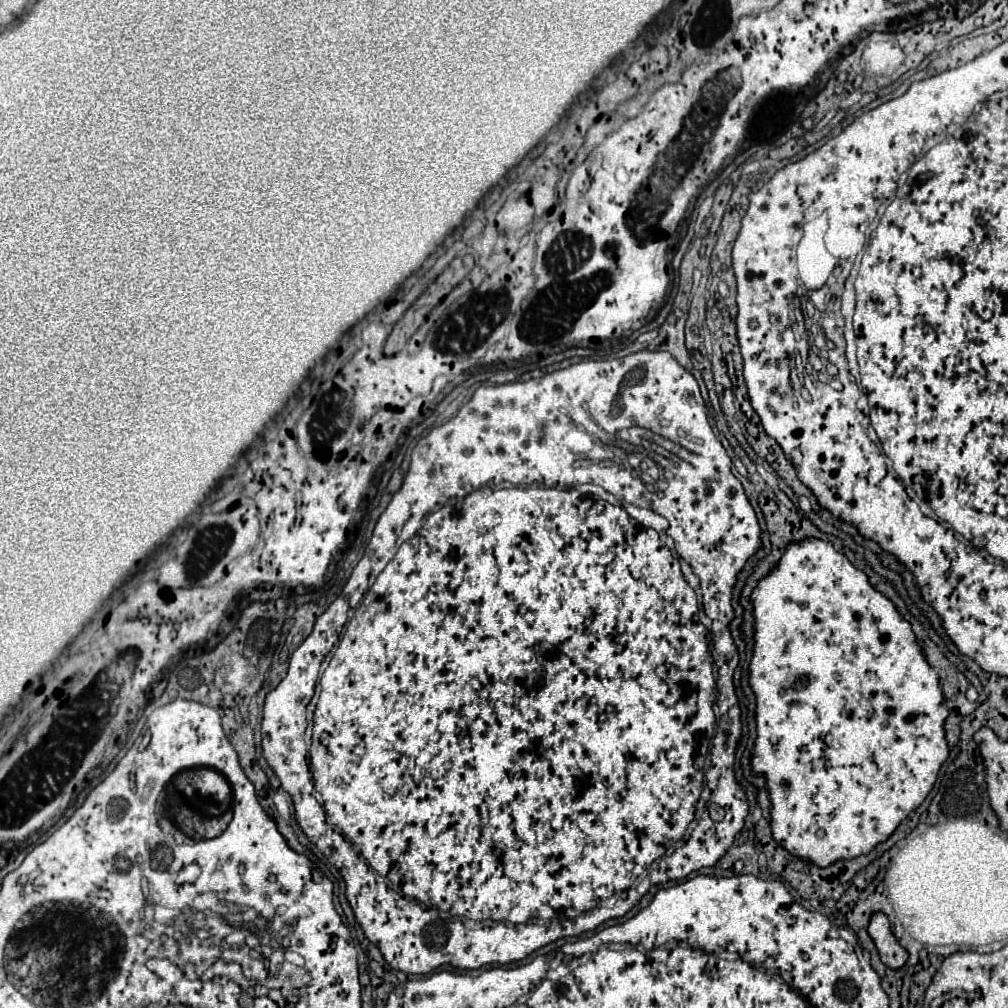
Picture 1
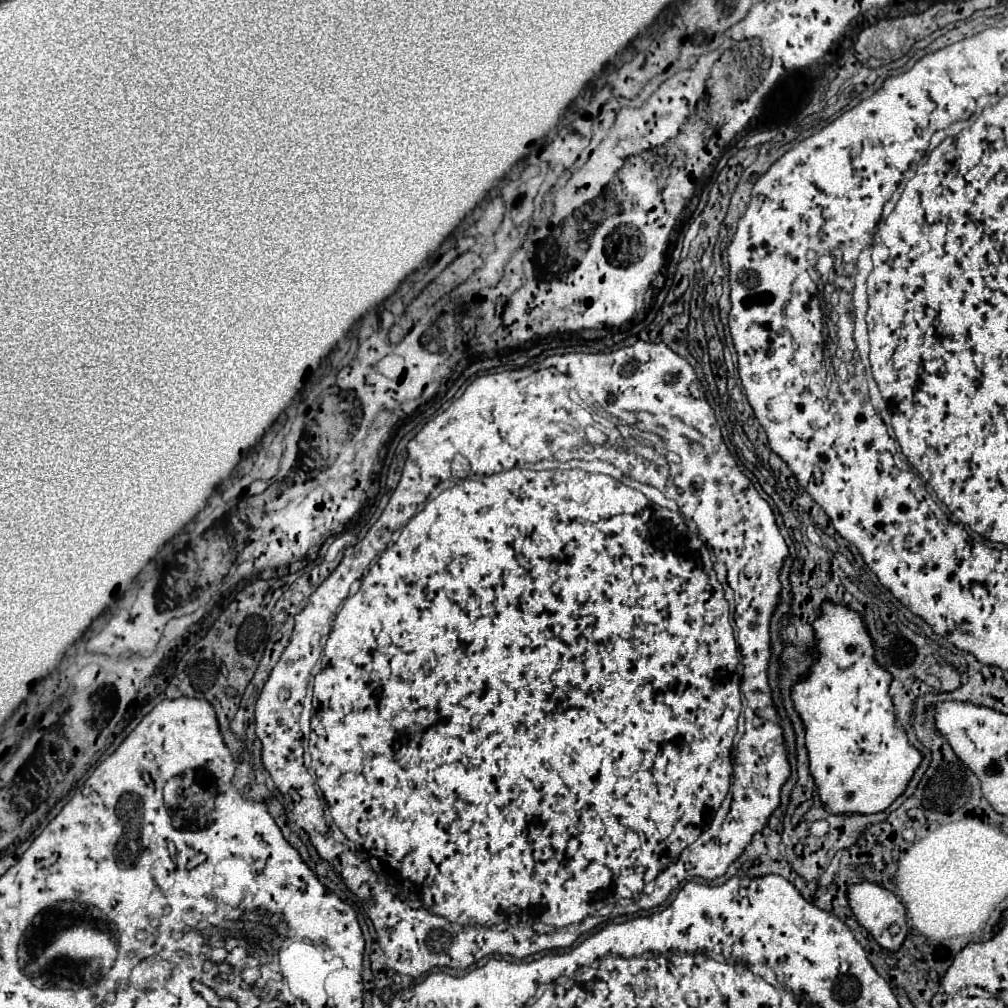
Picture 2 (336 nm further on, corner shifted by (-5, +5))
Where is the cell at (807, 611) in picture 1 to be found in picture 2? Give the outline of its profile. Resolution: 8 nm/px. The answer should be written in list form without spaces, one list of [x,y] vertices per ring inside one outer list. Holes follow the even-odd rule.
[[[824,602],[814,632],[820,656],[808,678],[792,688],[792,700],[806,726],[810,772],[820,800],[834,814],[882,812],[906,790],[922,754],[894,726],[894,704],[888,696],[892,676],[874,664],[872,638],[862,616]]]

